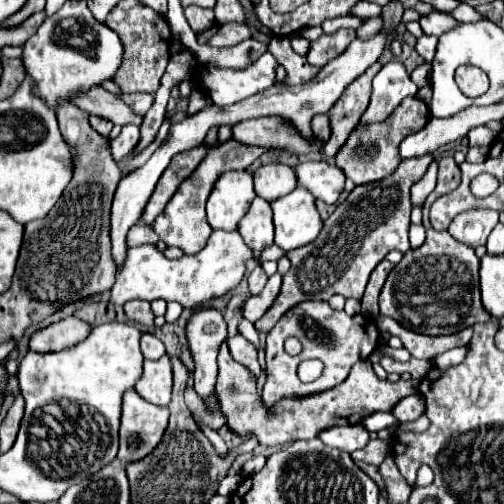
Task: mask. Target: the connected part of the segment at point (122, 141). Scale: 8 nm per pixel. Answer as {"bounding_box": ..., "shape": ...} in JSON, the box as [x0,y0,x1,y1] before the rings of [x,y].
{"bounding_box":[109,125,139,163],"shape":[[[125,125],[119,133],[119,137],[111,139],[109,141],[109,147],[111,147],[111,157],[119,163],[121,159],[129,157],[135,147],[139,143],[139,127],[137,125]]]}

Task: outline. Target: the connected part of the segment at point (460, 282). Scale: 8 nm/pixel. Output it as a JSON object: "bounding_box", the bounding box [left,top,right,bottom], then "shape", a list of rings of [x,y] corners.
{"bounding_box":[379,157,491,335],"shape":[[[443,157],[439,161],[437,187],[423,203],[423,227],[427,231],[427,239],[421,247],[409,249],[403,255],[403,259],[391,269],[379,295],[381,315],[399,321],[405,329],[415,333],[451,335],[463,331],[465,327],[491,319],[479,295],[479,257],[471,247],[453,239],[449,231],[435,231],[429,223],[429,207],[433,205],[433,201],[445,193],[455,191],[460,183],[459,165],[453,161],[453,157]]]}

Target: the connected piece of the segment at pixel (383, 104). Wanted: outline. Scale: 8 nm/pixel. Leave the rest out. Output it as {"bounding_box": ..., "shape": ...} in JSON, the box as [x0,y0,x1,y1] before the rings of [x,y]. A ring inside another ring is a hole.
{"bounding_box":[359,61,419,125],"shape":[[[389,61],[373,79],[371,103],[359,123],[367,125],[367,123],[377,123],[381,119],[387,119],[387,115],[391,115],[391,111],[405,97],[413,97],[417,95],[417,91],[419,87],[409,79],[405,65],[401,61]]]}

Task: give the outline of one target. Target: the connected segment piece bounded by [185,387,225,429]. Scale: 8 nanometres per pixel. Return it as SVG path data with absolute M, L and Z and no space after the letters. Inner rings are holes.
M187 387L185 389L185 403L189 407L189 411L193 413L193 417L201 423L207 423L209 427L213 429L219 429L225 425L225 415L221 413L221 407L219 407L219 401L217 397L211 397L207 401L203 401L193 387Z

